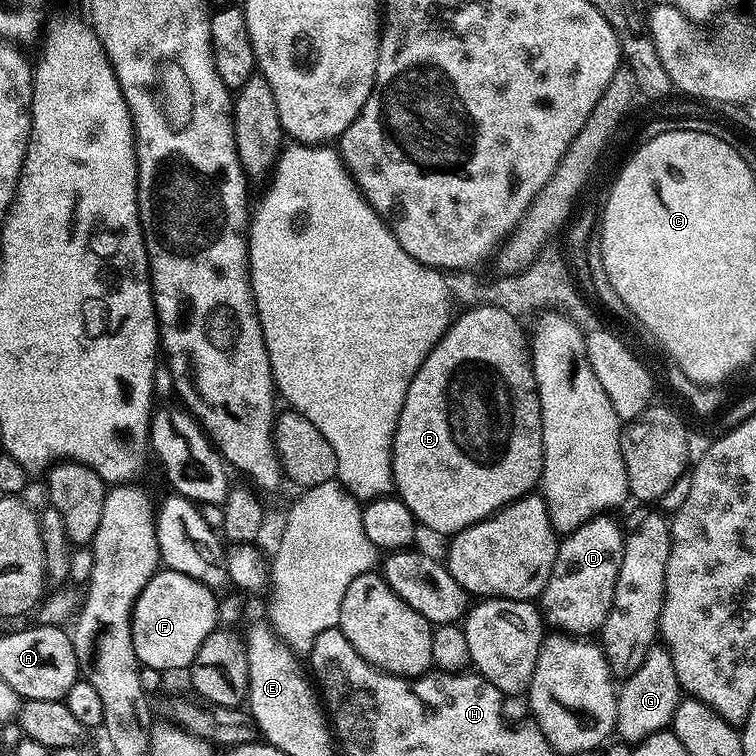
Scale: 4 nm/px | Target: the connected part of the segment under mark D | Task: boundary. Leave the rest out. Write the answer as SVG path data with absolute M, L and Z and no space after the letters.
M612 518L587 520L576 531L559 541L550 578L538 597L540 614L549 629L573 638L588 638L599 633L614 602L618 570L622 570L625 529Z

